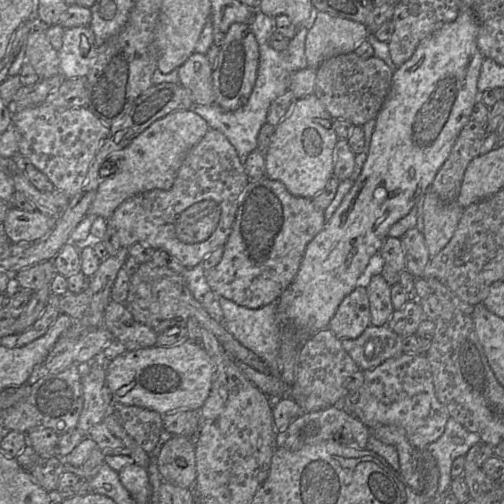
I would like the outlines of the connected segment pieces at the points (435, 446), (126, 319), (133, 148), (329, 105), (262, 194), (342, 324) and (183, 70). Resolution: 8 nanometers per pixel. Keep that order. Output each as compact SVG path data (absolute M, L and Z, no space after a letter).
M449 417L442 436L424 449L433 456L439 469L437 498L444 500L451 492L453 461L460 456L465 457L469 449L479 443L481 438L477 433L468 431L454 418Z
M113 300L105 309L103 326L120 341L128 351L156 345L158 334L137 322L126 306Z
M177 110L153 122L125 148L121 169L98 187L88 215L108 220L128 198L151 190L169 190L186 154L209 130L207 122L191 110Z
M354 52L325 60L316 70L315 91L319 101L333 117L354 126L363 126L376 118L392 84L394 71L376 56L361 58Z
M266 176L251 180L240 196L240 205L231 234L224 245L222 259L205 274L211 291L216 298L223 297L249 309L276 303L296 276L307 244L323 229L325 223L324 210L315 207L311 199L289 193L282 182Z
M357 285L339 304L329 328L339 339L356 339L370 324L367 287Z
M194 52L177 70L179 83L190 91L195 105L214 104L212 67L205 55Z

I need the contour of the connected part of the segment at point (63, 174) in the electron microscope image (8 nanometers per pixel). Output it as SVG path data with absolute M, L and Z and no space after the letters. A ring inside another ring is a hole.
M39 104L13 114L12 126L20 134L19 156L23 164L33 165L70 199L84 186L90 165L110 134L110 128L87 107L58 111Z

